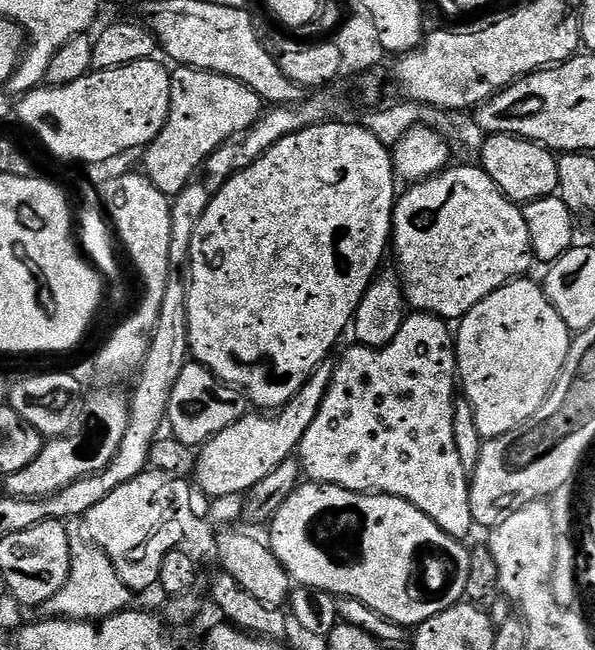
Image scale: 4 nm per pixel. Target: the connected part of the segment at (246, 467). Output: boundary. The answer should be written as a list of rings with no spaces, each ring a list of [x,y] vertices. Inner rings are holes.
[[[331,363],[320,364],[314,375],[304,383],[302,390],[298,390],[298,394],[294,394],[294,398],[290,398],[290,402],[275,414],[256,414],[260,416],[246,414],[241,420],[234,422],[234,426],[222,430],[214,438],[207,440],[199,449],[196,458],[195,487],[199,491],[201,488],[208,498],[228,494],[246,494],[255,484],[262,482],[262,478],[266,478],[266,474],[270,474],[270,470],[278,467],[283,460],[289,459],[299,449],[302,434],[306,434],[306,430],[310,430],[310,422],[314,422],[314,418],[322,406],[322,398],[326,398],[326,390],[332,381],[332,370],[333,365]]]

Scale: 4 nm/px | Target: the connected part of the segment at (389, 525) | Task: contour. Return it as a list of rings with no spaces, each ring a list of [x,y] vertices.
[[[304,482],[282,502],[270,527],[272,533],[266,536],[267,543],[297,585],[326,590],[337,598],[358,598],[358,602],[366,602],[370,610],[393,624],[415,626],[426,622],[426,618],[434,618],[434,614],[442,614],[442,610],[461,603],[468,591],[469,549],[422,514],[418,506],[397,496],[373,491],[351,492],[337,484]]]

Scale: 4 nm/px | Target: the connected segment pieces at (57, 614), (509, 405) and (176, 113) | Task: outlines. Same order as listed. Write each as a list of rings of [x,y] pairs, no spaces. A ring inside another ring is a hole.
[[[83,535],[72,536],[72,561],[68,581],[54,598],[50,598],[46,605],[47,615],[52,618],[65,620],[90,620],[99,622],[108,616],[125,611],[134,599],[134,593],[118,578],[110,558],[102,549],[89,542]]]
[[[528,279],[512,280],[506,286],[494,290],[494,294],[482,298],[482,302],[478,302],[478,306],[474,306],[474,310],[467,312],[463,320],[459,321],[454,332],[458,380],[463,395],[474,410],[478,434],[485,440],[514,430],[526,422],[526,418],[530,418],[530,414],[534,414],[542,402],[546,402],[560,378],[560,371],[564,369],[574,339],[566,322],[558,318],[558,310],[554,310],[550,298],[546,298],[543,287],[537,281],[535,284]]]
[[[177,67],[172,72],[172,93],[170,94],[170,114],[166,126],[154,138],[152,143],[143,149],[144,168],[143,175],[158,190],[162,190],[165,196],[175,198],[180,191],[188,185],[203,169],[205,162],[229,140],[245,133],[262,115],[262,101],[254,90],[250,90],[242,82],[238,82],[229,76],[223,76],[217,72],[202,72],[198,68]]]

